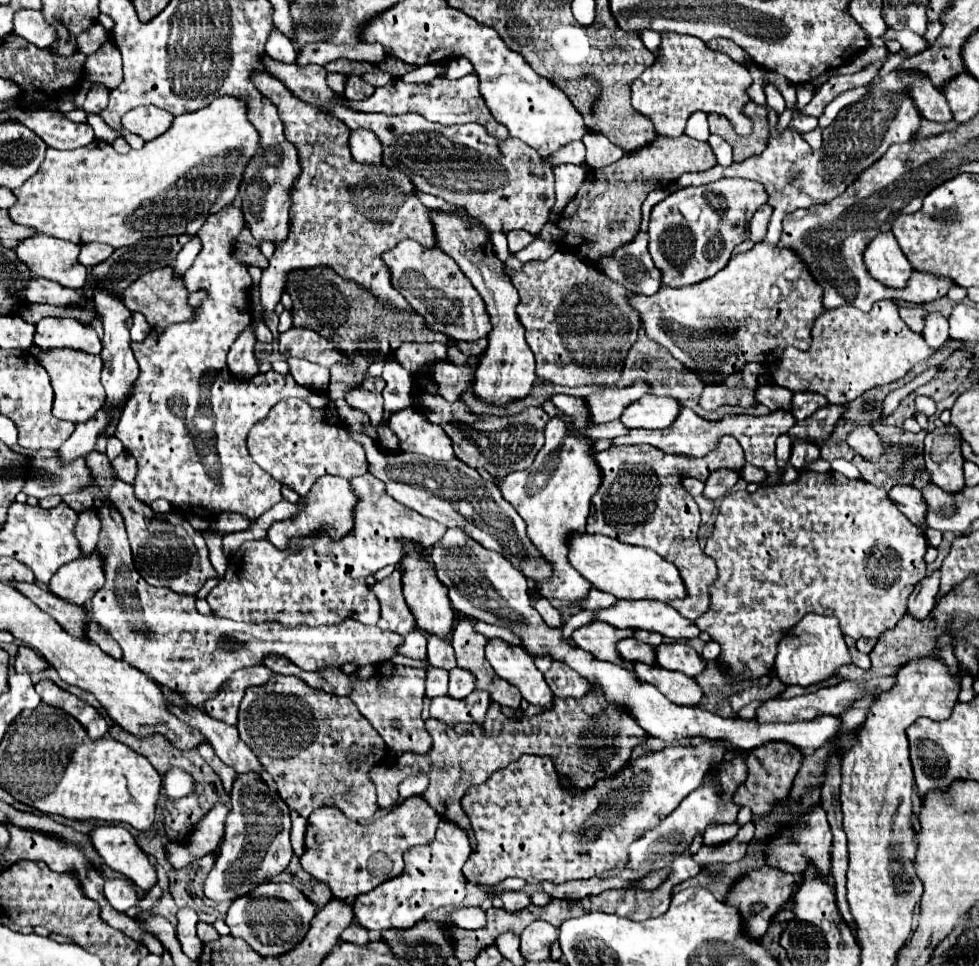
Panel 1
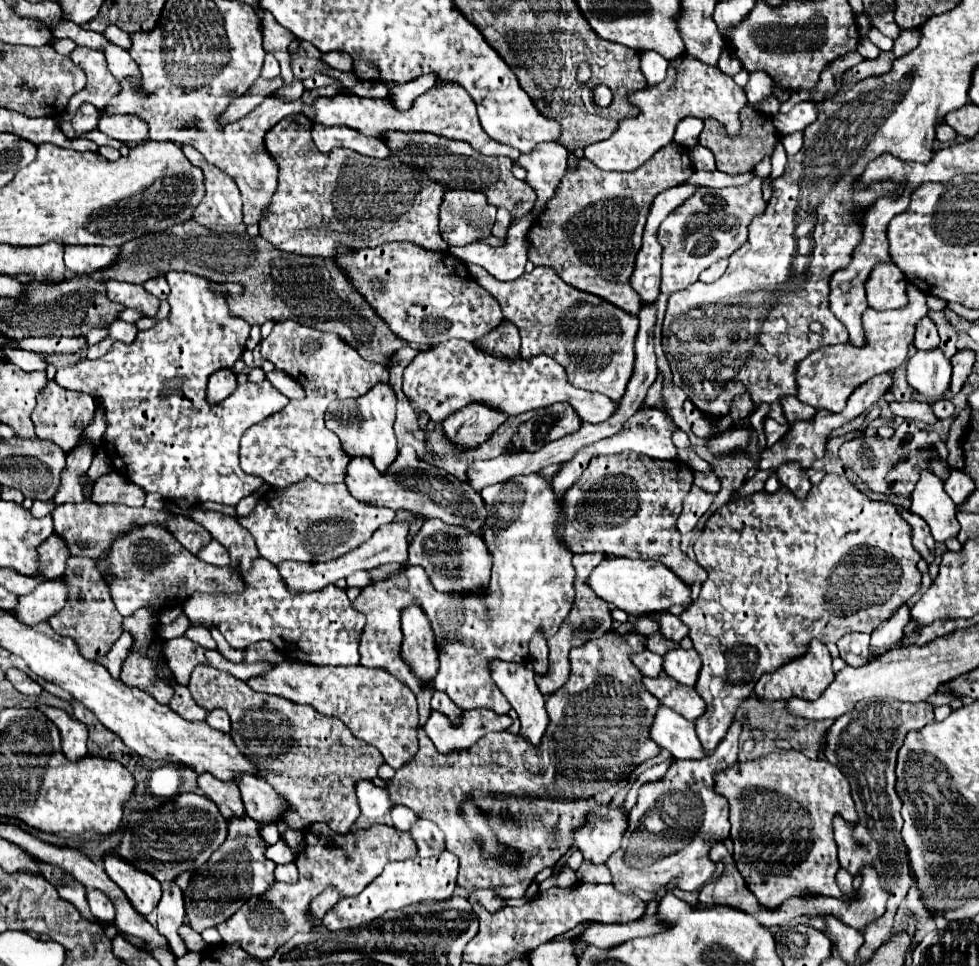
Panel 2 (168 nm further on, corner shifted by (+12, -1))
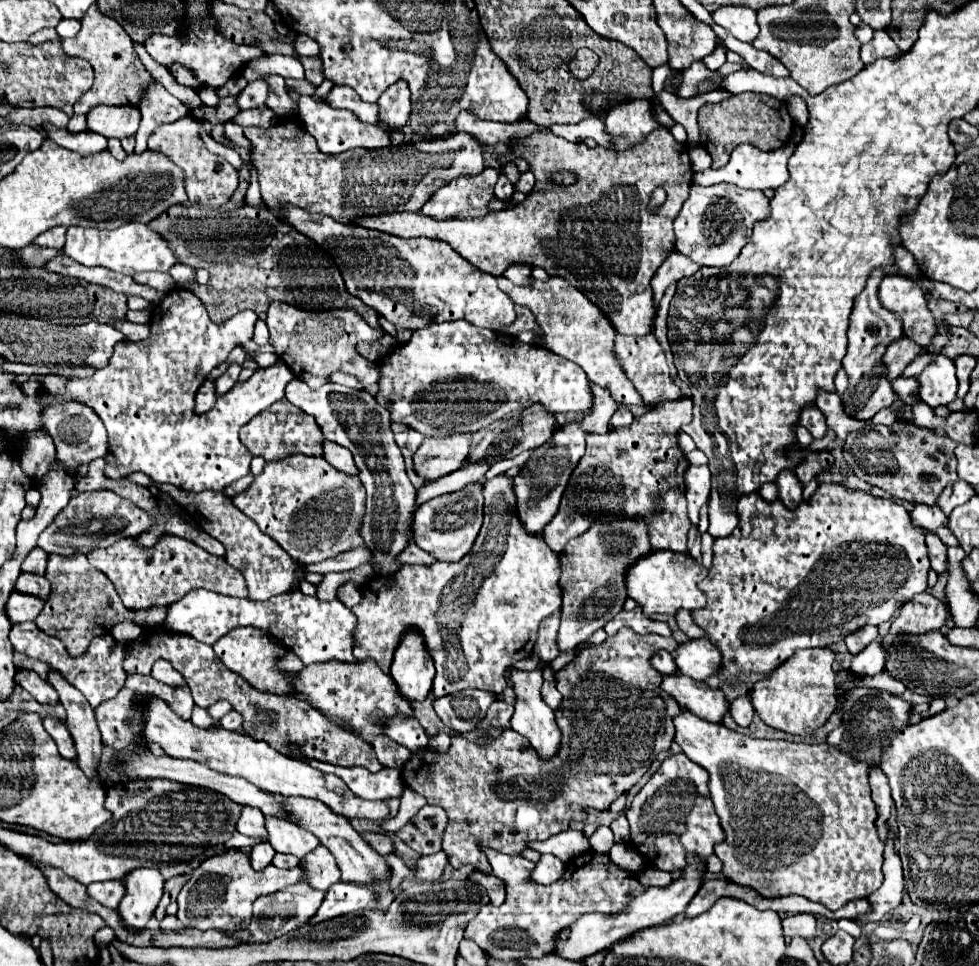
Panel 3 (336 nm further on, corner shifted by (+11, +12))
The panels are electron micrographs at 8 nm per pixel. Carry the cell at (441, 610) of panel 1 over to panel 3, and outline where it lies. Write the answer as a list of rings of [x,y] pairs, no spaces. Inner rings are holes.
[[[413,628],[407,630],[395,650],[391,676],[395,678],[395,684],[399,690],[403,690],[405,698],[413,700],[425,700],[433,676],[435,676],[435,662],[425,648],[423,636],[415,632]]]

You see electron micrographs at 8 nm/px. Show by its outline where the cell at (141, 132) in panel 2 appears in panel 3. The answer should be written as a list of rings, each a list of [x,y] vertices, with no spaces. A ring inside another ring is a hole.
[[[95,106],[87,114],[87,130],[121,140],[137,132],[139,120],[139,110],[135,106]]]

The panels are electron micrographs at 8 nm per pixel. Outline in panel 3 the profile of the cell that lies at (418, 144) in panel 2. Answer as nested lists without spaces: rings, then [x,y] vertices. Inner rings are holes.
[[[527,170],[527,172],[523,172],[523,174],[519,176],[519,180],[517,180],[517,184],[515,184],[515,190],[523,192],[523,194],[529,194],[529,192],[533,190],[533,186],[535,186],[535,176],[533,176],[531,170]]]

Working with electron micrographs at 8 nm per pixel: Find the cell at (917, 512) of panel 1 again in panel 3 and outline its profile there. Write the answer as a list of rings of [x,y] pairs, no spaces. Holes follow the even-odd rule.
[[[929,532],[927,534],[927,550],[929,550],[929,560],[931,560],[931,568],[941,574],[945,570],[945,558],[947,558],[947,546],[941,542],[941,538],[937,538],[937,534]]]

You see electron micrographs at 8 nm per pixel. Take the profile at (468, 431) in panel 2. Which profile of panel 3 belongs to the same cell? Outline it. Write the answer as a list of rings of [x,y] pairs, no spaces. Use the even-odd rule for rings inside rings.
[[[451,434],[447,438],[425,438],[413,456],[415,472],[427,480],[445,476],[465,464],[473,434]]]

